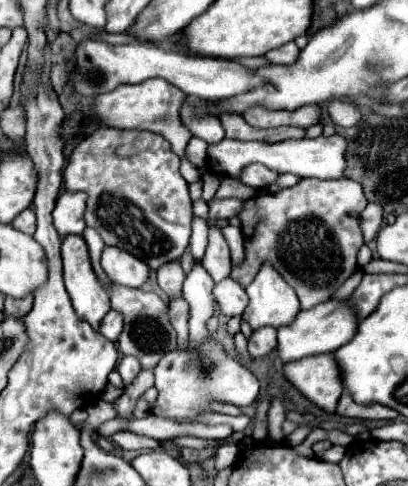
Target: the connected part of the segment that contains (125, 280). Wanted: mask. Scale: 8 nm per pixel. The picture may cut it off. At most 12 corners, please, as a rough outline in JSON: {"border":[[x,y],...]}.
{"border":[[104,246],[100,262],[120,286],[140,288],[150,268],[114,246]]}

